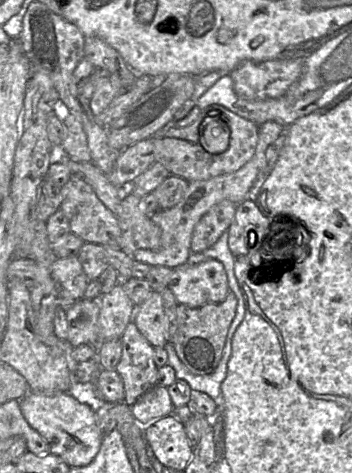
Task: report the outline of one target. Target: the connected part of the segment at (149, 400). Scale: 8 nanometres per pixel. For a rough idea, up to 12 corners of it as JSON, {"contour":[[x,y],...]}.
{"contour":[[157,384],[131,409],[146,426],[171,415],[168,387]]}

